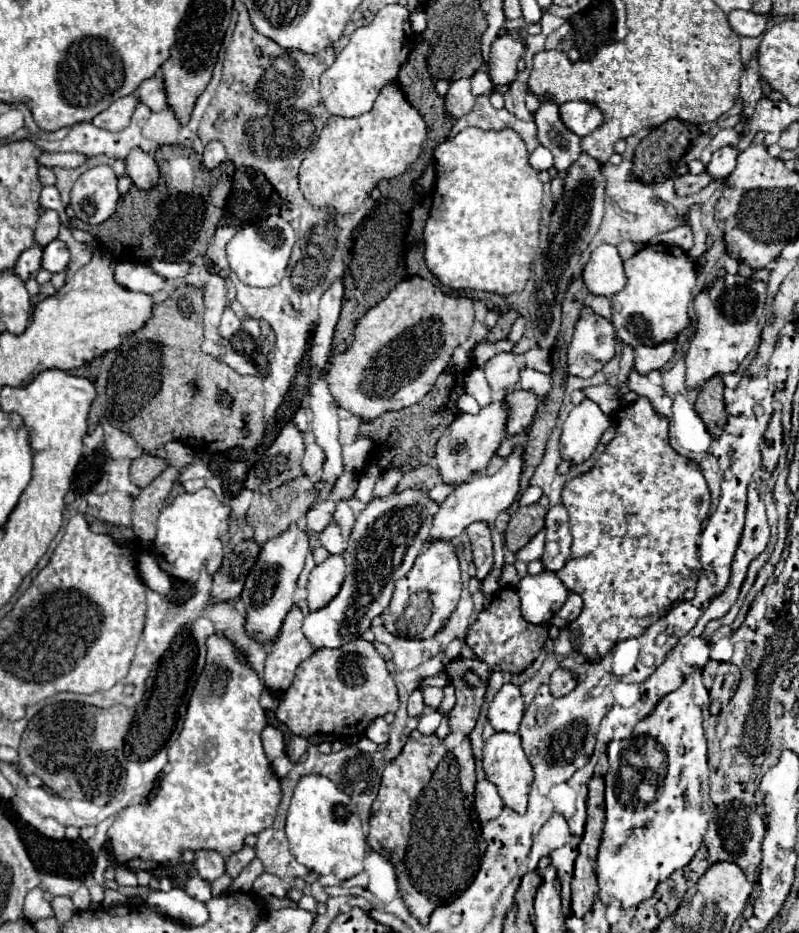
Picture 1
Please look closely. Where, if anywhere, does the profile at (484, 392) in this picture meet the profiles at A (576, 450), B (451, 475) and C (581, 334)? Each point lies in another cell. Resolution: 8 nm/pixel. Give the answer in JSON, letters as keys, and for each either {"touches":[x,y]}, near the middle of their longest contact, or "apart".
{"A":"apart","B":{"touches":[488,404]},"C":"apart"}

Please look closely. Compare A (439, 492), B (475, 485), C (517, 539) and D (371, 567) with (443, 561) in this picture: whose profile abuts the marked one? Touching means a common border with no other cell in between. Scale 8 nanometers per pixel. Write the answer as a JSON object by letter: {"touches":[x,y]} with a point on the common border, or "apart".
{"A":"apart","B":{"touches":[440,539]},"C":"apart","D":{"touches":[404,576]}}

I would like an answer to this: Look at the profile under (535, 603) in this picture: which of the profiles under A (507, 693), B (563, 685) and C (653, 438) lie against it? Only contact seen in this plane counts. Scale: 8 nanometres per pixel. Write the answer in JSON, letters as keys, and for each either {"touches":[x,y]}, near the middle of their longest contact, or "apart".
{"A":"apart","B":"apart","C":{"touches":[562,582]}}

